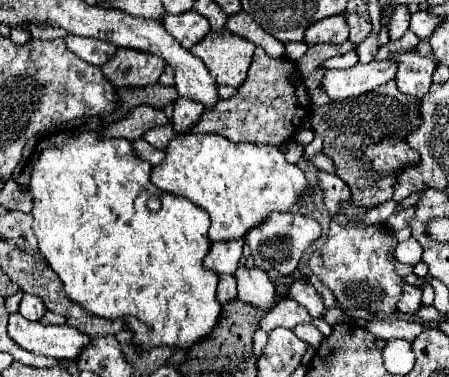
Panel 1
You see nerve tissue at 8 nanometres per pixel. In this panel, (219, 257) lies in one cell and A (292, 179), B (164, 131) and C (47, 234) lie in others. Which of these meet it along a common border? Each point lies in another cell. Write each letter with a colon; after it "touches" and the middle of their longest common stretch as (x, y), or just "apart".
A: touches (227, 241)
B: apart
C: touches (208, 268)

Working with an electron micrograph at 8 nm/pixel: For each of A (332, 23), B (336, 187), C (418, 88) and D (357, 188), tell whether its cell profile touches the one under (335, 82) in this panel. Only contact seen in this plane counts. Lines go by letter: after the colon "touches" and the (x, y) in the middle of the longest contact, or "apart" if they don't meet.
A: apart
B: apart
C: touches (397, 66)
D: touches (352, 96)

